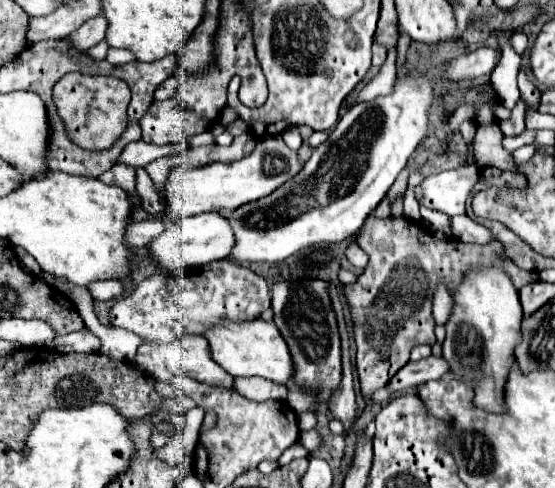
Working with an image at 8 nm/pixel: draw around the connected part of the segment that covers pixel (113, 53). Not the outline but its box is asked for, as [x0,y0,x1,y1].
[106,48,134,66]

